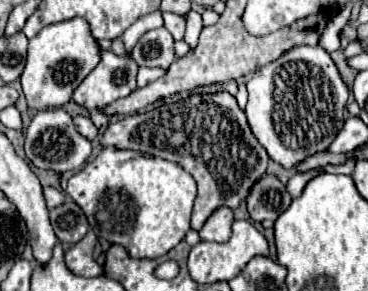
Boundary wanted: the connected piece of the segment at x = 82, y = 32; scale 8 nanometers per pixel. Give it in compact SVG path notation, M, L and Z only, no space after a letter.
M82 18L50 24L42 28L28 46L28 62L20 76L22 90L30 108L58 108L64 106L74 88L98 66L102 48L92 36L90 24Z

